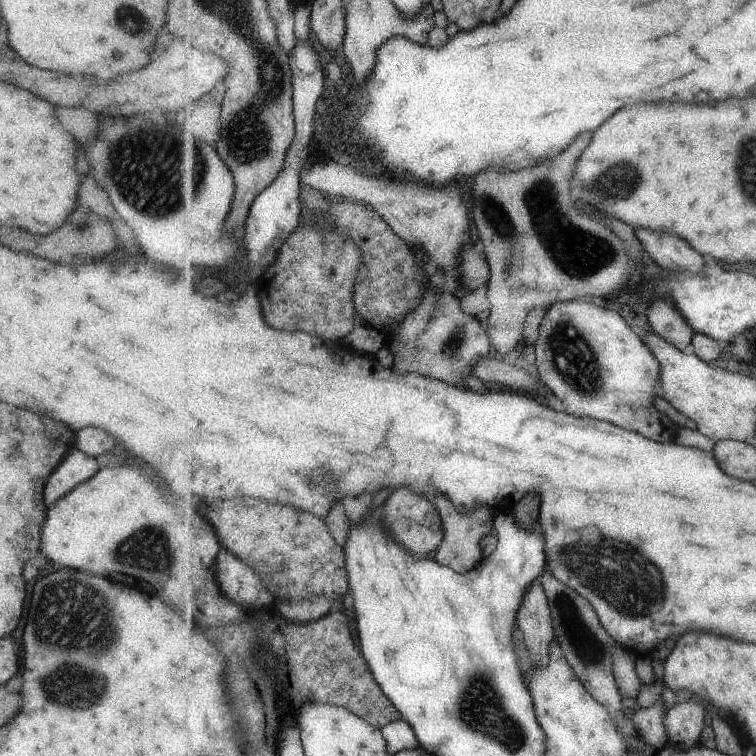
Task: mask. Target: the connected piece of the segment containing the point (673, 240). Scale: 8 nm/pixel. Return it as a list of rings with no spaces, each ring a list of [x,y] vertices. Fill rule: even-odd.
[[[636,228],[635,234],[659,267],[675,272],[705,273],[703,256],[681,236],[648,228]]]

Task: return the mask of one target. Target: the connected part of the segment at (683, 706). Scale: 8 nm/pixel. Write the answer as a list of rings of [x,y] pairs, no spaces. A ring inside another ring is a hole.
[[[692,696],[686,702],[676,704],[668,710],[665,715],[665,728],[669,732],[669,744],[673,748],[687,750],[687,748],[693,748],[693,746],[699,745],[701,732],[705,730],[705,716],[707,716],[705,702],[706,700],[700,697]]]

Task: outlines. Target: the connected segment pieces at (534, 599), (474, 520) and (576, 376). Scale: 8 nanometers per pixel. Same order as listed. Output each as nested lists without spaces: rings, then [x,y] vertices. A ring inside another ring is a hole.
[[[539,578],[531,584],[531,588],[527,590],[527,594],[523,598],[521,610],[517,615],[517,627],[522,632],[532,662],[537,662],[541,668],[549,666],[549,662],[551,662],[551,643],[556,638],[551,616],[549,599],[545,588],[543,588],[542,580]]]
[[[435,494],[432,499],[438,508],[439,514],[442,516],[444,528],[446,529],[445,538],[441,546],[436,550],[435,560],[449,568],[454,568],[460,573],[473,570],[485,557],[482,540],[495,532],[495,510],[491,506],[481,504],[481,506],[477,506],[471,512],[459,512],[459,508],[445,494]]]
[[[574,300],[554,303],[541,321],[534,361],[541,382],[559,396],[569,414],[577,418],[607,420],[659,442],[674,442],[676,439],[678,429],[672,428],[665,414],[655,406],[655,397],[661,395],[662,365],[644,339],[635,334],[616,311]]]

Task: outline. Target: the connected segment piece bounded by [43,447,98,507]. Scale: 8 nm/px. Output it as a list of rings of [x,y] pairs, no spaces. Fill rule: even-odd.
[[[72,447],[57,464],[55,472],[47,478],[43,489],[45,506],[53,506],[61,496],[65,496],[71,488],[81,484],[98,471],[95,457]]]

